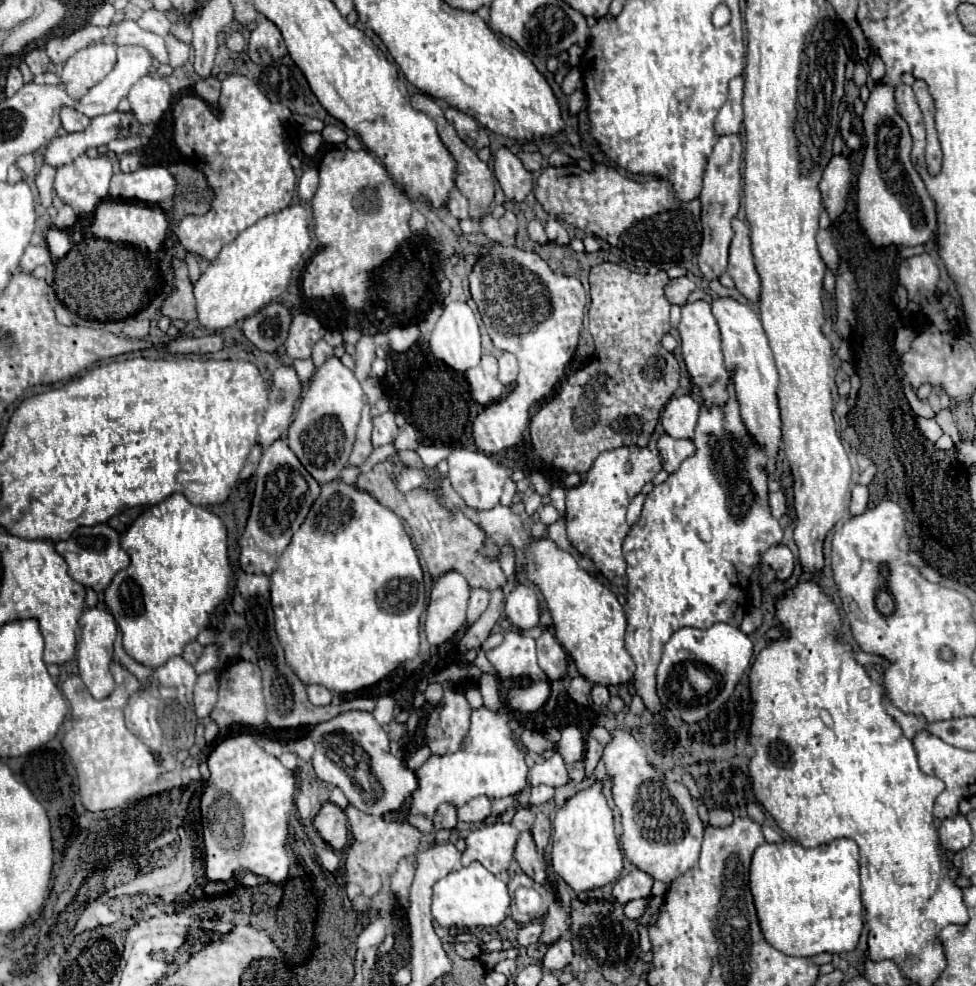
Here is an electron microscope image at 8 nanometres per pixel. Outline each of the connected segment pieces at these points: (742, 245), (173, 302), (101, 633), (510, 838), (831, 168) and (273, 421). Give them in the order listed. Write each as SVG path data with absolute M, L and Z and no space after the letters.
M734 218L732 220L734 238L730 244L730 262L728 262L728 274L736 284L736 290L742 292L748 300L758 302L758 290L760 290L760 278L754 266L752 246L750 246L750 228Z
M172 258L172 272L174 272L174 286L170 296L164 300L160 312L168 318L180 318L184 322L192 322L196 320L196 302L186 262L180 258Z
M88 608L80 620L80 644L78 644L78 668L80 668L80 678L84 680L88 692L92 698L102 700L112 694L114 690L114 678L110 674L110 662L112 662L112 644L116 640L116 622L112 614L104 608Z
M504 822L470 830L466 836L462 866L468 866L470 862L478 860L486 870L490 870L496 876L506 872L514 858L514 846L518 834L520 832L512 824L504 824Z
M834 154L822 172L818 190L822 194L824 210L828 212L832 224L838 224L840 214L846 210L846 196L850 188L850 164L842 154Z
M282 366L274 372L270 386L270 406L264 414L264 422L258 428L258 444L262 446L262 450L278 440L282 432L290 426L300 392L302 386L292 366Z

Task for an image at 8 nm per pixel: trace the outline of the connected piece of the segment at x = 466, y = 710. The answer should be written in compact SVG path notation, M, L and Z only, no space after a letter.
M442 682L442 690L444 690L444 696L434 708L434 712L430 714L426 724L426 744L432 750L432 754L450 754L458 750L458 746L462 744L462 738L466 736L466 726L470 726L470 704L466 702L464 694L456 690L454 682Z

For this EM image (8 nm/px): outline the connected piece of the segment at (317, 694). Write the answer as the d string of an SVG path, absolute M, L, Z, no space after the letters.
M308 686L308 698L314 706L324 706L324 704L330 704L332 694L324 686Z

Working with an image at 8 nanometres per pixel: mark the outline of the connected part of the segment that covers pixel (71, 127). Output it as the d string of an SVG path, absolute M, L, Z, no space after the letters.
M62 106L60 122L62 122L62 128L66 132L78 132L78 130L84 130L90 124L90 118L86 118L84 114L80 114L78 110L74 110L70 106Z

